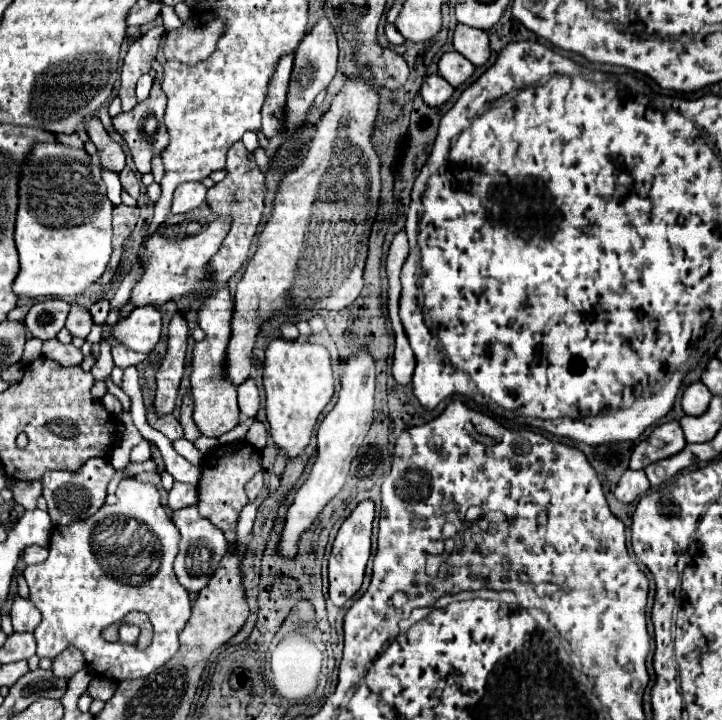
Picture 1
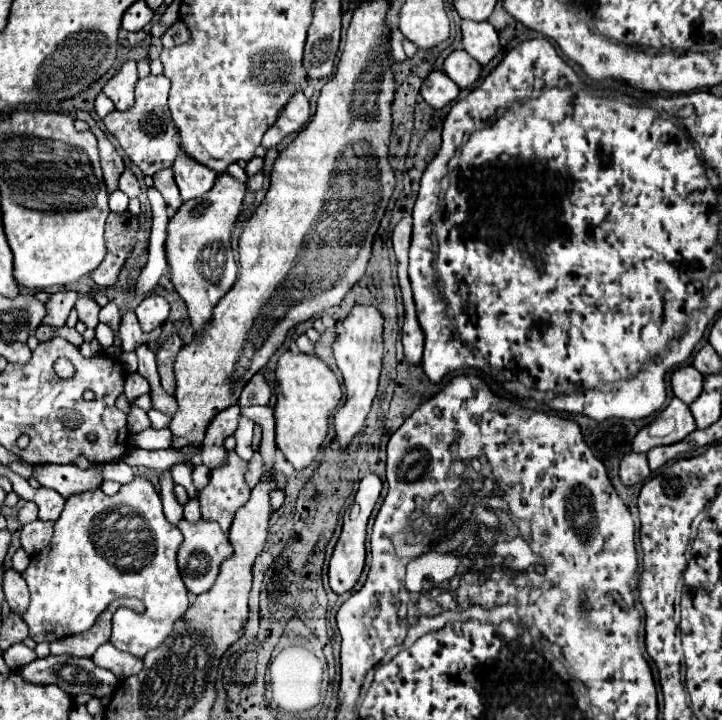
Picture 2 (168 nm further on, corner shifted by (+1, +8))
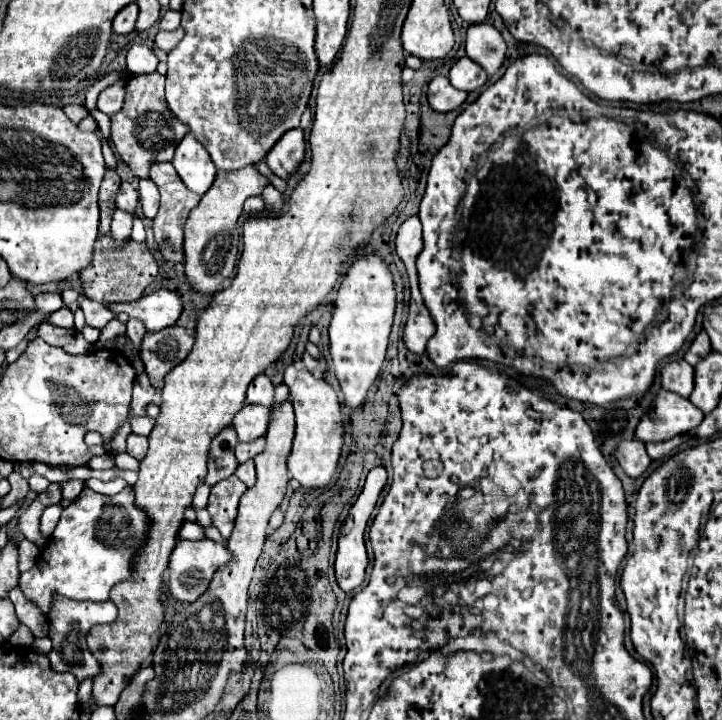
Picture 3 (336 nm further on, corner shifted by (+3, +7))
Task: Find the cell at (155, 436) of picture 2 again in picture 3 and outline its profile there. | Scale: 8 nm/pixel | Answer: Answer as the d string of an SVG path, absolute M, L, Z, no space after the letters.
M131 433L127 437L127 453L133 455L135 459L143 459L145 453L147 453L147 437Z

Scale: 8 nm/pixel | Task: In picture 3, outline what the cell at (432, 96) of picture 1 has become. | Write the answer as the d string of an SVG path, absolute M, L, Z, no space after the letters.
M437 75L429 83L429 89L427 89L427 101L429 101L431 109L439 111L439 113L453 111L455 107L459 107L465 101L465 97L467 97L467 93L455 89L445 75Z

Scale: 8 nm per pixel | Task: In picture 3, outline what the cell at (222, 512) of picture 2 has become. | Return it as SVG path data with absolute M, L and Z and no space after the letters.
M231 475L211 487L211 495L209 495L205 509L209 511L211 521L221 531L223 539L227 539L231 535L233 521L237 517L237 505L245 491L247 491L245 483L241 483L235 475Z

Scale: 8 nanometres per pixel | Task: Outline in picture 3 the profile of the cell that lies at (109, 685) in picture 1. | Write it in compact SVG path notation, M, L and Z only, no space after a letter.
M57 597L57 601L53 603L53 611L49 613L49 637L53 641L53 649L49 653L49 663L53 671L59 673L73 673L77 683L83 683L85 679L95 679L97 675L101 675L101 665L95 661L95 657L89 653L85 637L89 633L89 629L97 623L111 623L117 617L117 607L111 601L103 601L103 603L79 603L79 601L69 601L63 597Z

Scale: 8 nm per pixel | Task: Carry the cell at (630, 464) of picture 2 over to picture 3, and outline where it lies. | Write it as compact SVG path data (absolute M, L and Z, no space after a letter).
M631 439L631 441L621 441L621 445L619 445L617 451L615 451L615 457L617 457L621 469L623 469L629 477L633 477L633 479L641 477L641 473L643 473L643 471L649 467L649 463L651 463L651 459L649 459L649 455L647 455L647 451L645 451L645 445L643 445L641 441L635 441L635 439Z

